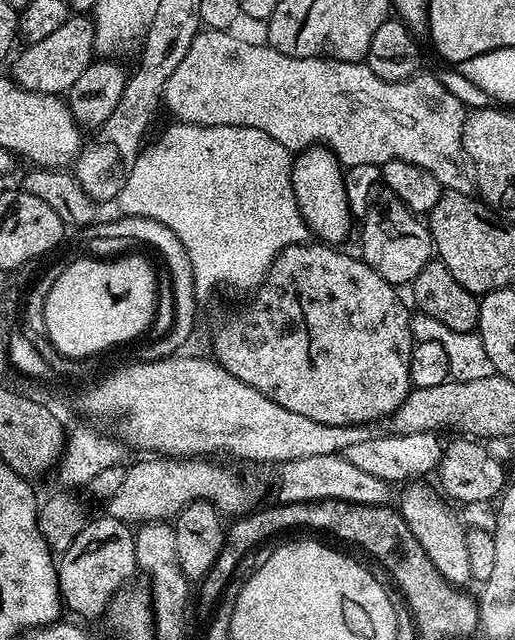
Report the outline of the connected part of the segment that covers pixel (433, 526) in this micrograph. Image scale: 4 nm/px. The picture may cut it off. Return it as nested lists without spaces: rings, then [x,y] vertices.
[[[411,483],[406,486],[407,497],[397,503],[399,514],[405,519],[409,531],[413,531],[413,539],[421,543],[425,555],[433,559],[433,565],[449,584],[456,587],[467,587],[472,584],[473,578],[469,567],[469,547],[467,546],[467,529],[459,522],[459,517],[446,505],[438,492],[434,493],[423,483]]]

